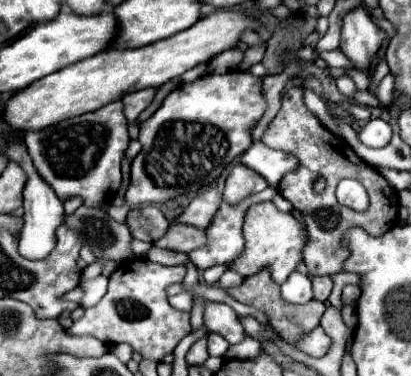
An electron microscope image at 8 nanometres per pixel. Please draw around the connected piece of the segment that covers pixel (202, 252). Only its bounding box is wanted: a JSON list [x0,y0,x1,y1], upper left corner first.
[190,187,278,269]

